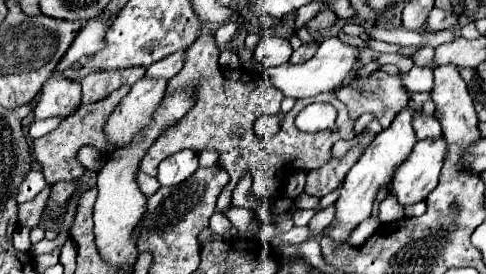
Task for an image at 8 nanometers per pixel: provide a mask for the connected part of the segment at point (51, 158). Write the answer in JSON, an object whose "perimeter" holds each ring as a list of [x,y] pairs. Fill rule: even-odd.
{"perimeter":[[[121,86],[117,88],[115,92],[111,92],[107,98],[99,100],[99,102],[93,102],[93,104],[81,104],[73,114],[69,114],[57,130],[53,130],[51,134],[43,136],[43,138],[37,138],[33,140],[33,154],[37,158],[37,162],[43,166],[43,176],[49,184],[55,184],[59,180],[75,180],[79,178],[85,168],[75,160],[75,154],[77,150],[83,146],[83,144],[91,144],[95,148],[101,150],[101,154],[107,154],[111,150],[111,146],[107,144],[105,136],[103,136],[103,124],[107,120],[107,116],[113,112],[113,108],[117,106],[117,102],[127,94],[127,88]]]}

